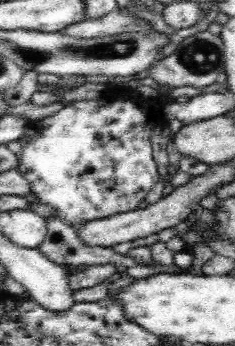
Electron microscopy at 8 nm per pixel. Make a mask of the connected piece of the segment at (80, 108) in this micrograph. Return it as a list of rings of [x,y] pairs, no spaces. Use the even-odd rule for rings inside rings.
[[[121,86],[107,90],[101,100],[71,102],[61,112],[27,126],[25,134],[17,140],[22,150],[17,169],[32,184],[38,204],[50,206],[53,217],[71,227],[79,228],[91,220],[136,210],[152,186],[160,181],[150,138],[153,128],[167,125],[163,107],[160,96],[141,102],[129,90],[121,90]]]

